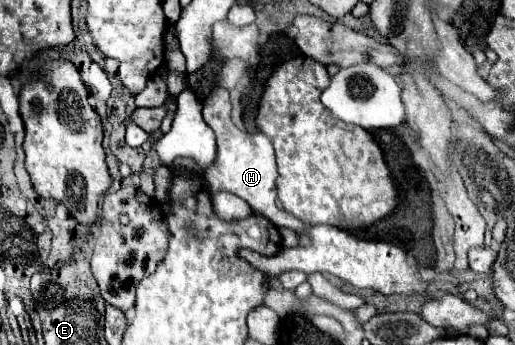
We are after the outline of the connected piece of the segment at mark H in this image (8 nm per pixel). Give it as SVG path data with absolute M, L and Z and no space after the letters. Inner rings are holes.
M216 86L210 96L204 100L202 106L202 116L206 120L206 124L214 130L216 134L216 158L214 164L210 164L210 168L204 172L204 180L210 188L212 194L216 192L232 192L236 196L240 196L242 200L246 200L254 214L260 214L264 218L268 218L274 226L284 226L290 228L294 232L306 232L306 228L310 228L308 224L302 224L302 220L298 220L296 216L290 216L288 212L280 210L276 206L276 160L274 160L274 148L272 142L262 136L262 132L256 134L248 134L248 132L240 132L231 120L232 106L229 91L222 86Z

